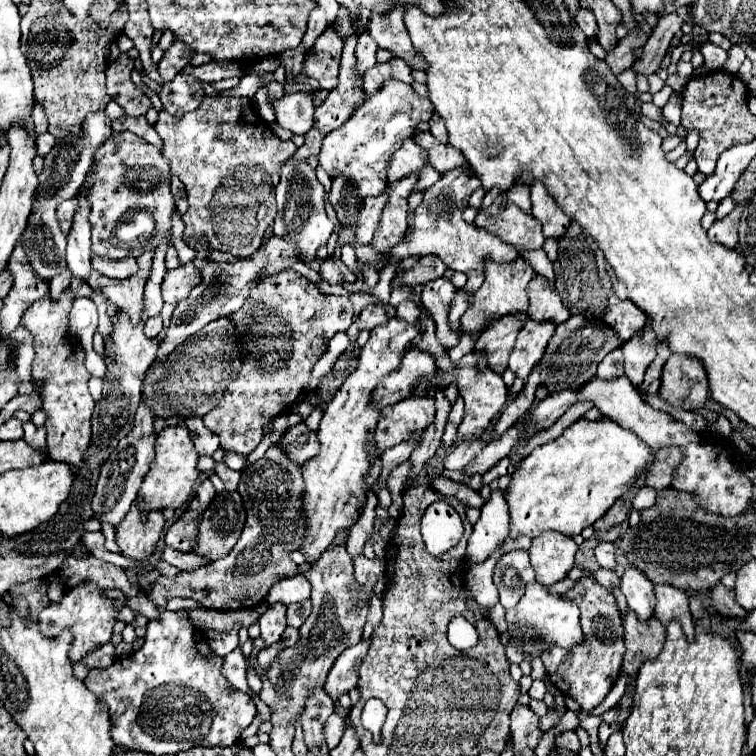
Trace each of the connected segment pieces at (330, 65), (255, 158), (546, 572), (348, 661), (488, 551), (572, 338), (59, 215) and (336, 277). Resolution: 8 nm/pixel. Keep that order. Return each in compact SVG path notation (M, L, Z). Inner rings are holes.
M328 27L314 43L310 55L304 61L304 73L310 79L316 79L322 89L332 91L338 85L338 69L340 69L340 55L342 55L342 37Z
M206 97L196 111L186 113L182 119L160 111L160 119L154 129L164 141L164 155L170 163L170 173L176 175L188 191L190 209L182 215L186 223L184 241L200 243L206 239L216 251L228 251L236 257L250 257L258 251L266 229L274 225L274 189L280 181L280 169L298 147L292 141L282 141L274 135L270 125L260 119L256 105L248 97Z
M546 531L532 541L530 561L536 571L536 581L540 585L554 585L562 581L574 567L574 555L578 545L574 539L558 533Z
M362 639L358 645L346 649L334 663L334 667L328 673L326 679L326 693L338 701L342 693L348 693L348 689L354 689L358 685L358 667L362 659L366 657L366 651L370 647L370 639Z
M502 489L492 491L490 501L482 507L480 519L474 523L474 531L468 539L466 549L466 559L470 563L486 561L508 537L510 511L502 493Z
M572 315L566 323L556 325L556 333L546 347L546 357L540 361L540 385L544 385L548 393L556 393L562 389L576 391L596 377L598 363L614 349L618 349L618 339L608 325L590 323L580 315ZM560 371L564 371L564 375L560 375Z
M70 199L70 201L62 201L62 203L58 205L58 209L56 209L56 219L58 219L58 225L60 225L60 229L62 229L64 233L68 233L70 227L72 227L74 205L76 205L76 201Z
M334 257L322 263L320 277L322 277L326 283L330 283L330 285L344 285L344 279L342 279L342 275L340 275L340 273L336 271L336 267L334 267Z

